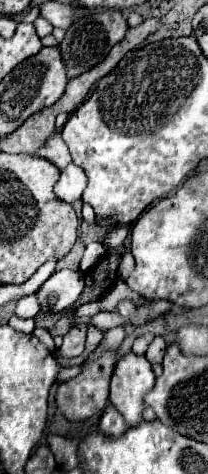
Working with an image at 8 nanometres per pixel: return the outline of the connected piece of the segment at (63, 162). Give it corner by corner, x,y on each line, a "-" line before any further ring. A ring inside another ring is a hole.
53,134
39,150
37,150
37,156
53,162
59,170
63,170
69,162
71,162
71,156
69,156
69,150
67,150
67,144
63,142
63,138
59,134

